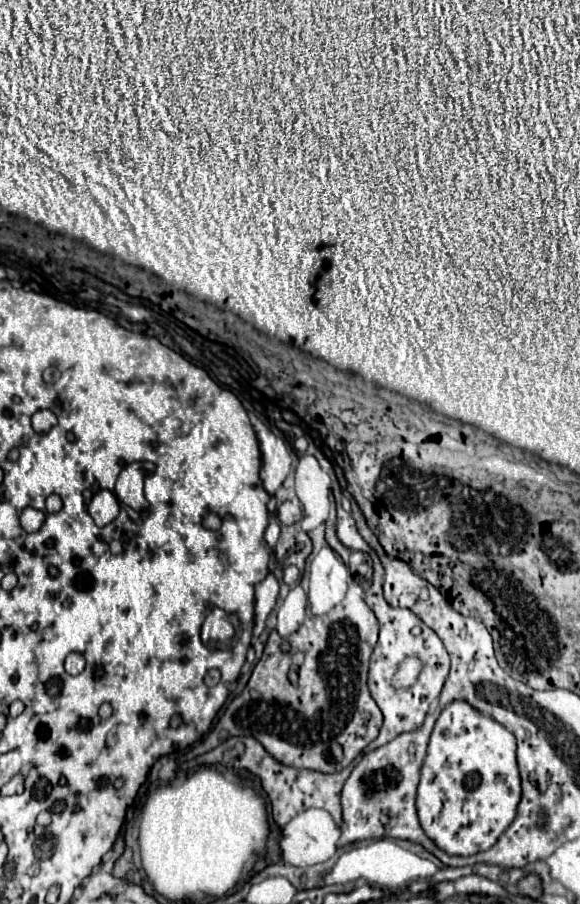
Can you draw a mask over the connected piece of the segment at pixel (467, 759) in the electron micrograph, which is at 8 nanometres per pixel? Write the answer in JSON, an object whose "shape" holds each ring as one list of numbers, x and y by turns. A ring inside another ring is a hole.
{"shape":[[451,702,441,712,427,746,417,790,417,816,421,828,441,850,451,856,473,856,489,850,515,820,517,806,521,802,521,778,515,750,515,736,493,718,479,714,473,706,467,706,467,702]]}

